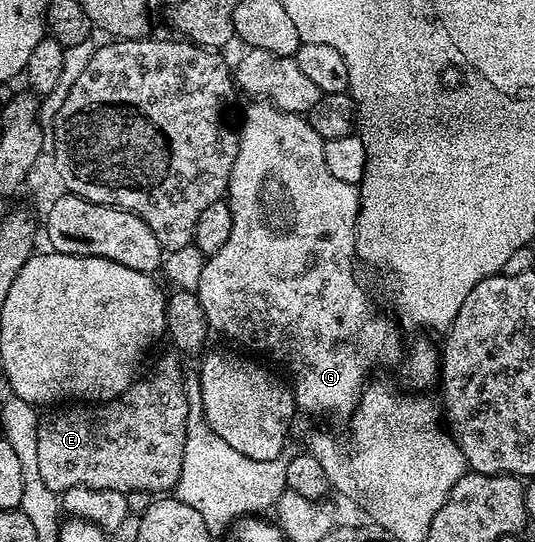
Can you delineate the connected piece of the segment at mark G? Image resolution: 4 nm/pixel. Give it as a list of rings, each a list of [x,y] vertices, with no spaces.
[[[251,100],[248,103],[247,111],[243,114],[243,123],[238,123],[237,126],[239,136],[237,160],[233,160],[233,172],[229,176],[225,195],[225,201],[229,204],[233,216],[233,229],[229,232],[229,241],[216,254],[210,255],[204,261],[197,291],[201,308],[205,308],[207,325],[214,333],[216,330],[217,333],[240,342],[244,346],[242,347],[244,351],[252,350],[252,352],[247,351],[252,355],[268,354],[276,362],[274,363],[276,367],[283,366],[282,373],[289,379],[291,391],[295,393],[296,407],[302,413],[304,410],[307,414],[324,414],[327,418],[347,420],[357,408],[364,386],[368,385],[367,373],[377,369],[378,366],[391,366],[399,358],[400,327],[390,317],[387,319],[383,314],[375,314],[362,284],[355,279],[355,266],[357,267],[355,225],[359,215],[359,188],[353,184],[345,184],[345,180],[337,180],[337,176],[329,172],[329,167],[325,165],[323,138],[317,136],[317,132],[313,132],[306,117],[278,110],[271,102]]]

